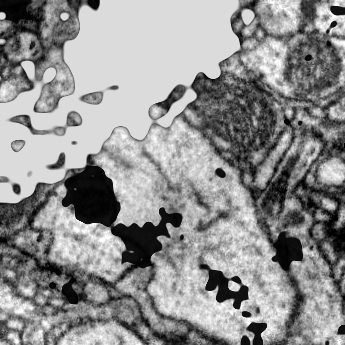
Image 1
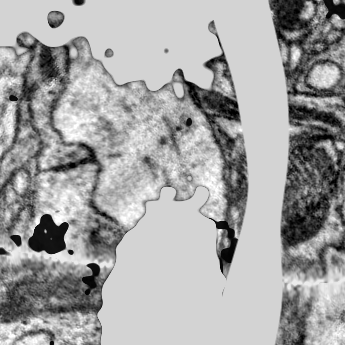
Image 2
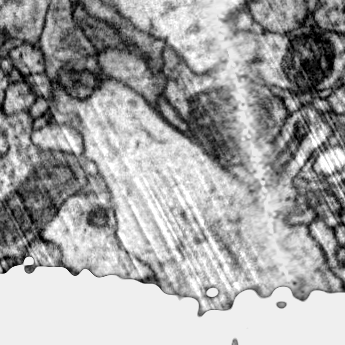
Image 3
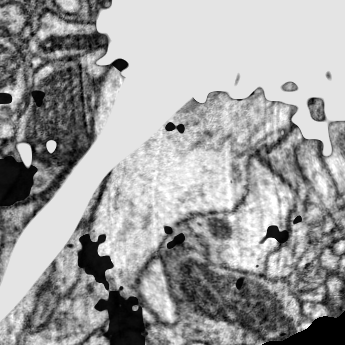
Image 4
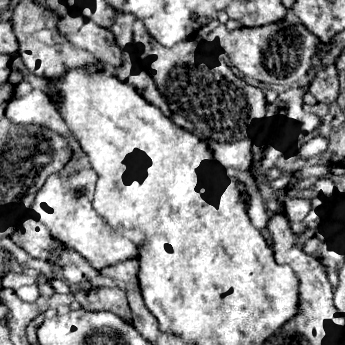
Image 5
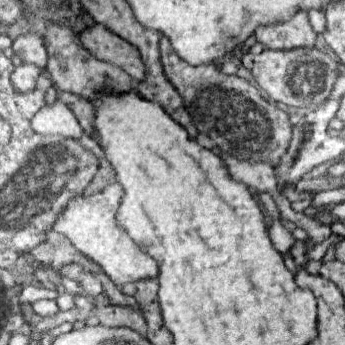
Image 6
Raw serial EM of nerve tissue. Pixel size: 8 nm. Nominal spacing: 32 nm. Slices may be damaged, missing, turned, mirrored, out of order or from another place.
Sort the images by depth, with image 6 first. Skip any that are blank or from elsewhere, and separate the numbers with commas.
6, 5, 4, 3, 2, 1

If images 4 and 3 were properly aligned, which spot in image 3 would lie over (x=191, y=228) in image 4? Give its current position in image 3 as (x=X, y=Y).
(x=104, y=194)

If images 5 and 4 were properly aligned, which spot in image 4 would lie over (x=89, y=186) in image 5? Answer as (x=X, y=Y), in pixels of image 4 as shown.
(x=208, y=217)

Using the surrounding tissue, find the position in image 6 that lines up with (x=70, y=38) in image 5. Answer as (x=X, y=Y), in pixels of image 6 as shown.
(x=97, y=52)

